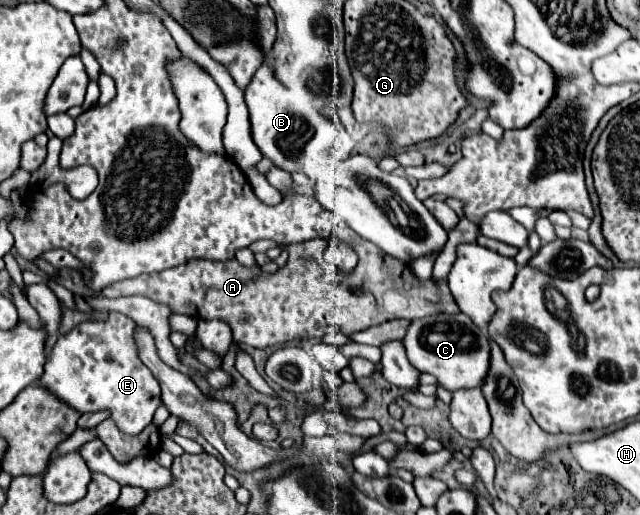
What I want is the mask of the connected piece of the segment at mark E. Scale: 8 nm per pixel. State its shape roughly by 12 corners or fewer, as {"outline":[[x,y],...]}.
{"outline":[[133,319],[61,335],[41,387],[79,413],[123,433],[153,421],[161,391]]}

